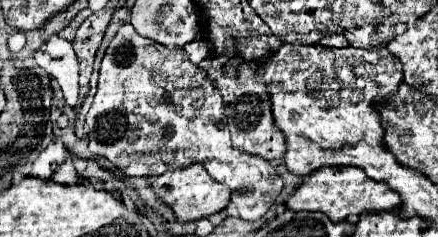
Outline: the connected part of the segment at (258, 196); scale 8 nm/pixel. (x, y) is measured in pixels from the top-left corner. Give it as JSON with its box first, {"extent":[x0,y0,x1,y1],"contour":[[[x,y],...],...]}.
{"extent":[86,23,284,221],"contour":[[[124,23],[120,27],[106,49],[100,67],[98,93],[90,111],[86,113],[86,131],[90,139],[90,151],[106,157],[124,175],[158,177],[170,169],[188,167],[194,163],[206,165],[208,173],[216,181],[230,187],[232,203],[236,205],[240,219],[246,221],[256,221],[264,217],[284,187],[284,181],[272,163],[260,159],[258,155],[232,147],[222,95],[206,77],[204,69],[194,65],[184,49],[164,47],[162,53],[150,39],[140,37],[130,23]]]}

